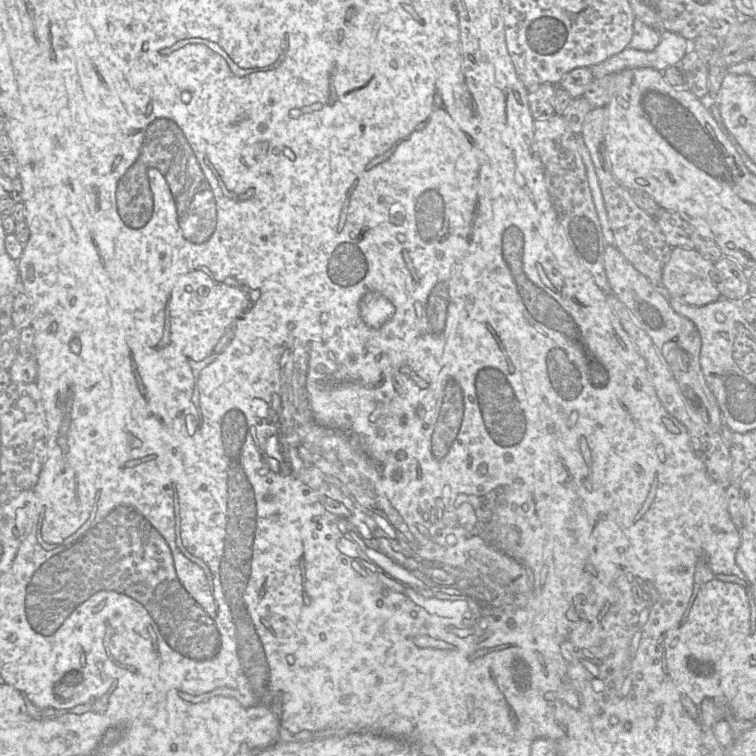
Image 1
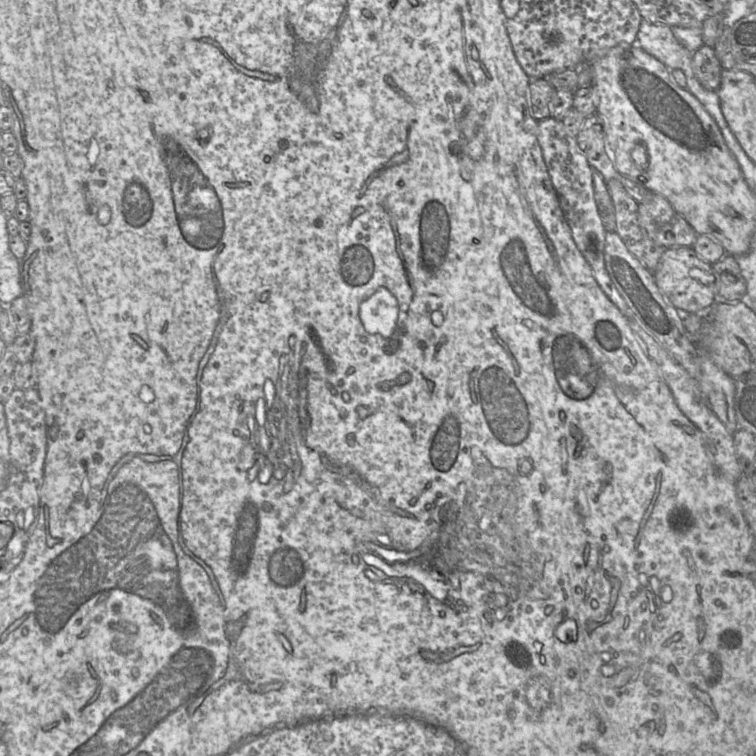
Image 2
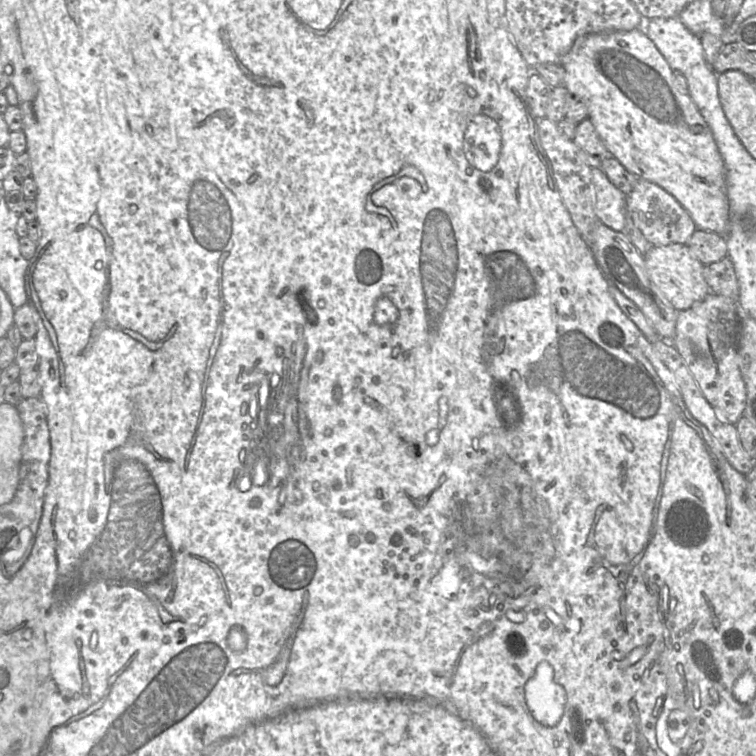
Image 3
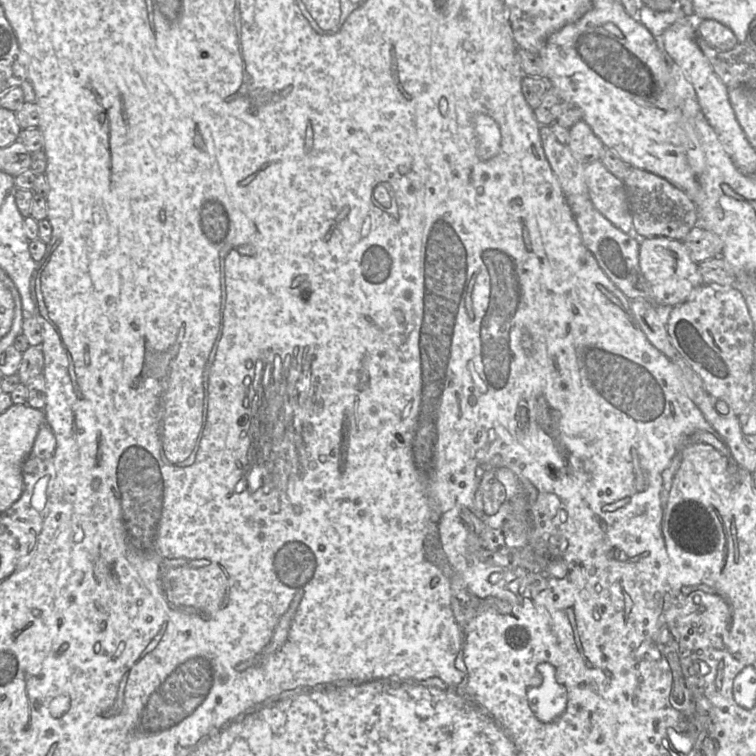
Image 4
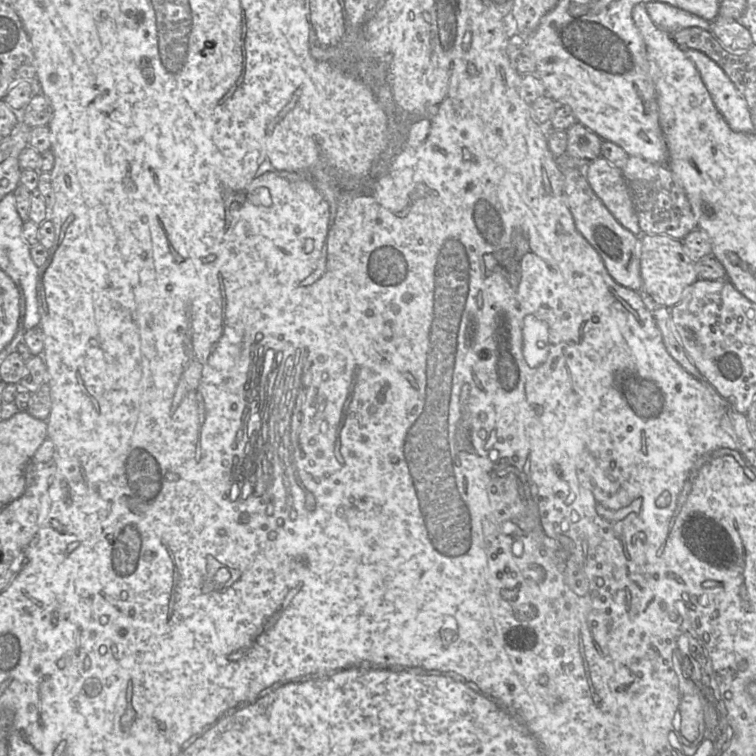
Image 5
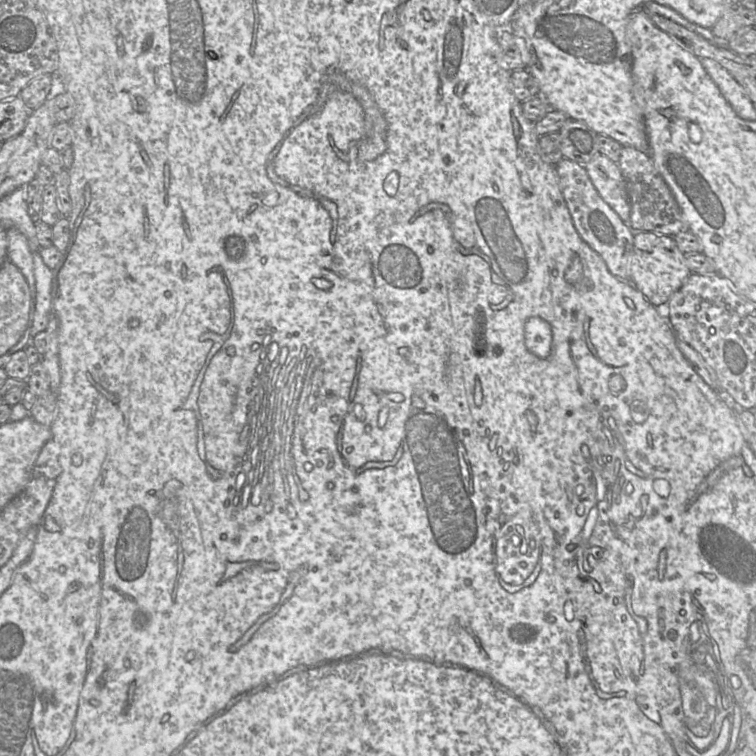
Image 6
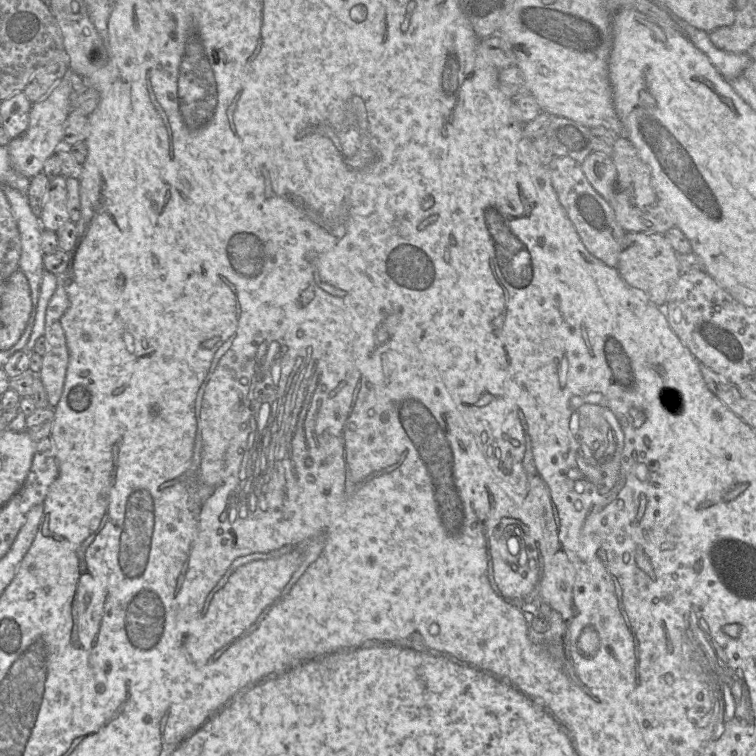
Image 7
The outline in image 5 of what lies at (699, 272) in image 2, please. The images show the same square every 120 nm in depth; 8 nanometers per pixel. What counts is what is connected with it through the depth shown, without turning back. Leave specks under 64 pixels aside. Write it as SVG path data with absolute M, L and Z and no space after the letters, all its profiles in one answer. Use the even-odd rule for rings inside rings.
M661 234L639 236L642 291L658 305L671 308L679 303L687 288L697 279L694 262L686 254L681 240Z

